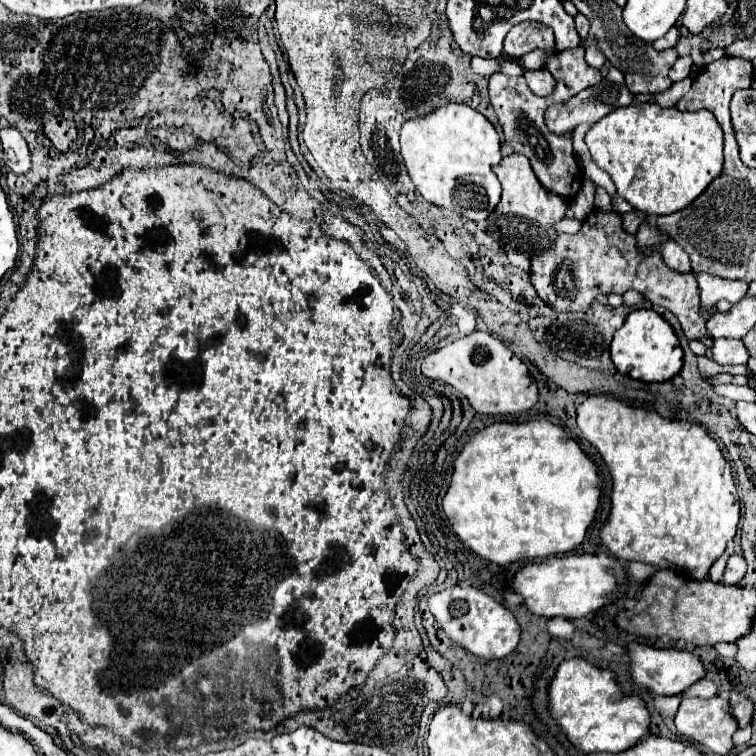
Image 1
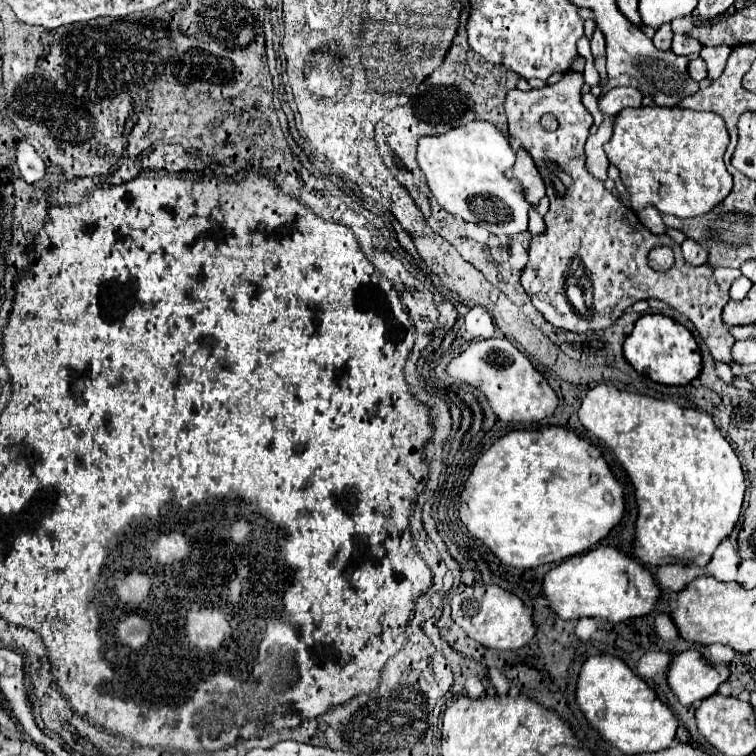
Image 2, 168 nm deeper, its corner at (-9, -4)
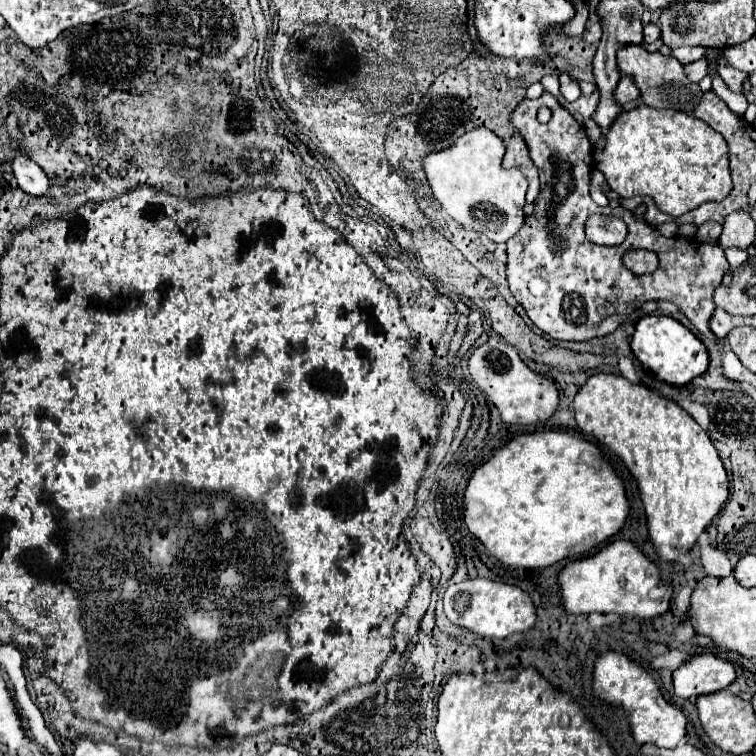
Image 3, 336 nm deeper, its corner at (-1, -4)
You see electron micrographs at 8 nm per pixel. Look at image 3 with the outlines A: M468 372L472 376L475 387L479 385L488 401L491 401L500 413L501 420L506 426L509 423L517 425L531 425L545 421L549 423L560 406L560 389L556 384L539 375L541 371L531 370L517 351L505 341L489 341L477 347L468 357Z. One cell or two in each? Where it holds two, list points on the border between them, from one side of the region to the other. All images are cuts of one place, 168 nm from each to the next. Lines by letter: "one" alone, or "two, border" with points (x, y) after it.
A: one

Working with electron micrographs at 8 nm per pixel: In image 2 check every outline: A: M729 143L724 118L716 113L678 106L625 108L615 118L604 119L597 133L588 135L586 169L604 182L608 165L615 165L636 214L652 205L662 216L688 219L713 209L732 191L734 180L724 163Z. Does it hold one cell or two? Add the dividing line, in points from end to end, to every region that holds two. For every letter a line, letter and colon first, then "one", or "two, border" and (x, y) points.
A: two, border (612, 119), (611, 134), (603, 146), (609, 164)

